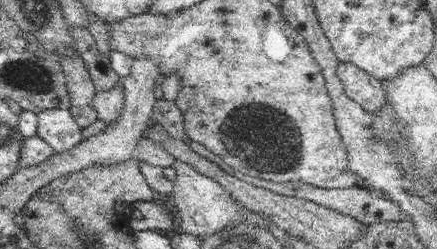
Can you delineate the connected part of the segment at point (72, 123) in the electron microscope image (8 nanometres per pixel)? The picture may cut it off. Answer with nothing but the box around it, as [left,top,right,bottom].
[37,108,83,153]

